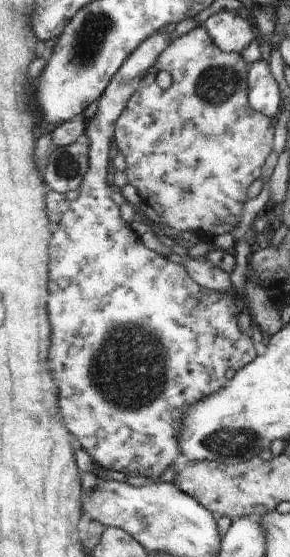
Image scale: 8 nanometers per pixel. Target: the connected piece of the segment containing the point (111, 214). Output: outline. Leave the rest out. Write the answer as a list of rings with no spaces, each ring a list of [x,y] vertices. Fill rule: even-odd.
[[[159,31],[149,36],[133,53],[124,61],[124,64],[117,70],[114,78],[107,84],[105,91],[99,96],[99,106],[95,115],[90,119],[84,131],[84,141],[88,146],[88,170],[79,186],[79,196],[70,202],[70,208],[63,214],[59,225],[51,223],[49,229],[53,233],[51,245],[49,245],[49,297],[51,307],[49,311],[49,323],[51,323],[51,351],[49,351],[49,367],[53,369],[53,377],[59,387],[59,411],[65,419],[67,429],[77,437],[77,441],[83,445],[83,449],[89,453],[94,463],[98,463],[104,469],[121,471],[128,475],[143,475],[149,479],[161,477],[172,464],[183,460],[180,448],[180,433],[182,420],[186,411],[198,402],[202,397],[213,395],[227,383],[227,371],[243,369],[249,365],[258,354],[253,346],[253,340],[247,334],[239,330],[237,324],[243,304],[237,298],[229,297],[225,293],[212,292],[195,283],[185,268],[176,262],[171,262],[167,257],[149,250],[141,241],[137,232],[131,229],[130,225],[120,217],[119,206],[112,200],[114,187],[107,183],[107,165],[111,158],[111,143],[114,139],[114,127],[117,118],[124,111],[130,97],[138,91],[138,85],[142,77],[155,65],[157,56],[167,47],[169,31]]]

